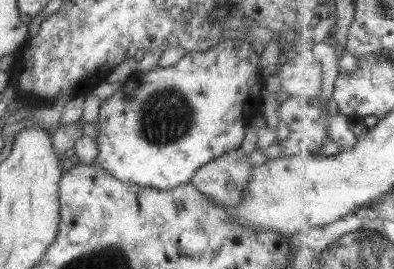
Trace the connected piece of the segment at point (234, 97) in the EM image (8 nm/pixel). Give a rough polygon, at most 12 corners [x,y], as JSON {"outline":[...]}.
{"outline":[[230,35],[101,101],[97,165],[185,186],[273,93]]}

